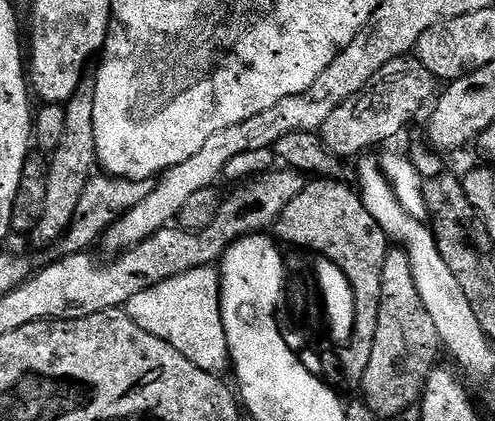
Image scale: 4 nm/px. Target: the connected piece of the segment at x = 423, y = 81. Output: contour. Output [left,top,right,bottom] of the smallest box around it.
[320,56,436,159]

